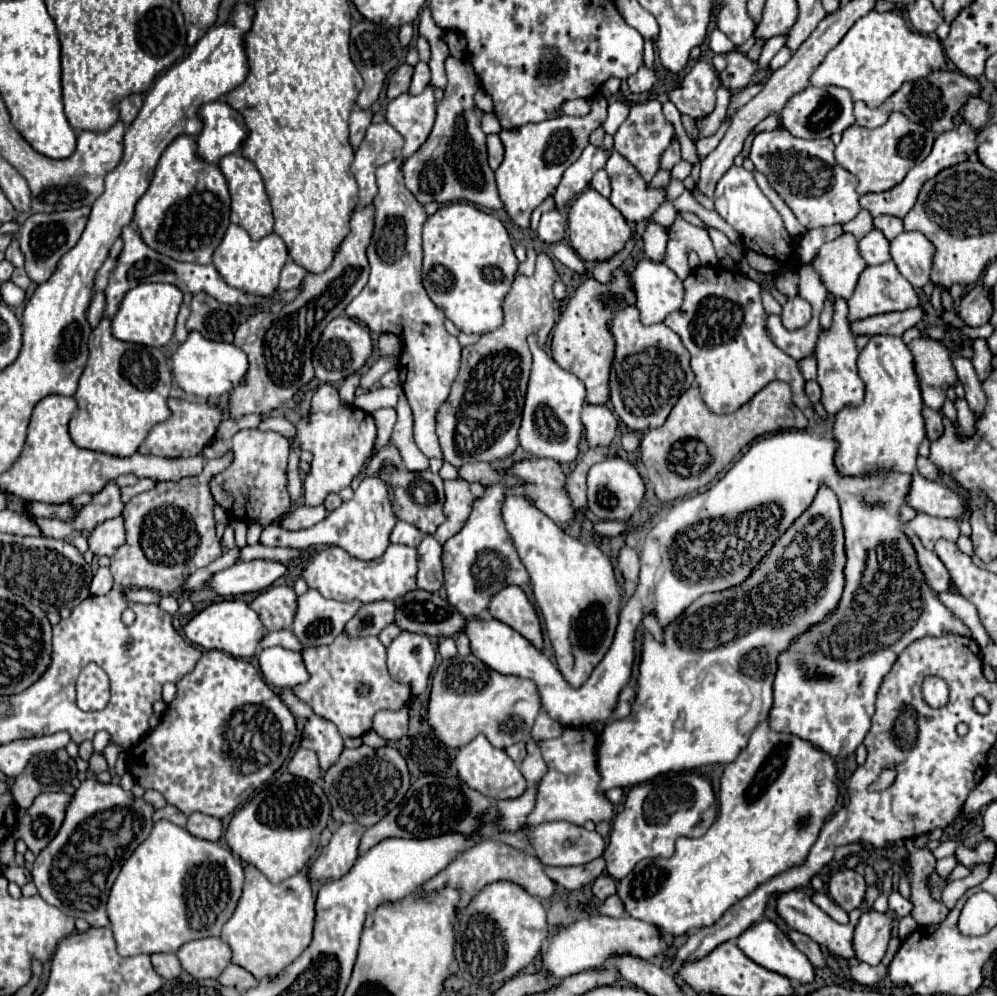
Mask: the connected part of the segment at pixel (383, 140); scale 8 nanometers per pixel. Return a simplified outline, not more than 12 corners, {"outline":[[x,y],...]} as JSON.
{"outline":[[370,125],[352,163],[358,205],[376,197],[376,169],[400,155],[404,139]]}

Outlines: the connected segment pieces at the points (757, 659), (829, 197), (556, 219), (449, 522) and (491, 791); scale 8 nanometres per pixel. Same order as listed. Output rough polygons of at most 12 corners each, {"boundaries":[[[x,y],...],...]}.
{"boundaries":[[[828,487],[736,589],[644,631],[598,791],[732,763],[836,609]],[[776,127],[748,157],[806,229],[858,215],[832,139]],[[556,209],[542,215],[536,233],[544,243],[564,239],[566,215]],[[462,477],[444,481],[446,521],[434,533],[444,545],[460,531],[474,501]],[[474,737],[456,753],[458,777],[490,799],[526,791],[518,765]]]}

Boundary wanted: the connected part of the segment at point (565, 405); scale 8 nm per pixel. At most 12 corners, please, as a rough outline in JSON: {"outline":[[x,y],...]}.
{"outline":[[528,337],[520,445],[570,463],[584,385]]}

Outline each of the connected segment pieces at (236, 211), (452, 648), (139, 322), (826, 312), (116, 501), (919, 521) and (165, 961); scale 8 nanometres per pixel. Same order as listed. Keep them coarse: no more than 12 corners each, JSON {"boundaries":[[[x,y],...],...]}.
{"boundaries":[[[242,155],[220,159],[232,215],[258,241],[274,217],[262,177]],[[442,637],[438,647],[442,659],[456,655],[452,637]],[[170,283],[130,289],[112,319],[120,341],[164,347],[182,291]],[[828,297],[820,313],[820,327],[828,329],[834,317],[834,303]],[[108,483],[90,505],[78,511],[72,525],[92,531],[124,509],[118,485]],[[924,513],[906,527],[920,537],[926,549],[938,539],[956,541],[956,519],[938,519]],[[154,953],[152,965],[162,979],[180,975],[174,953]]]}

